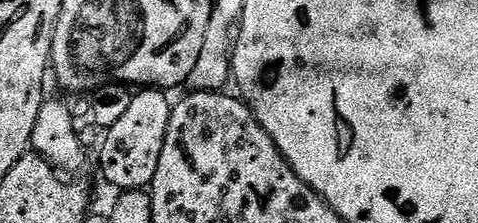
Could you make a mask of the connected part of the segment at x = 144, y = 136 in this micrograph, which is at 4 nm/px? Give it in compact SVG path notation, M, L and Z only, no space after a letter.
M143 88L132 97L129 109L125 116L117 120L106 131L107 139L103 142L103 151L99 154L99 166L103 169L103 178L111 186L116 186L116 191L147 190L151 185L153 176L157 176L157 163L161 160L161 148L165 148L165 132L169 128L169 116L173 105L172 99L167 99L162 89Z

